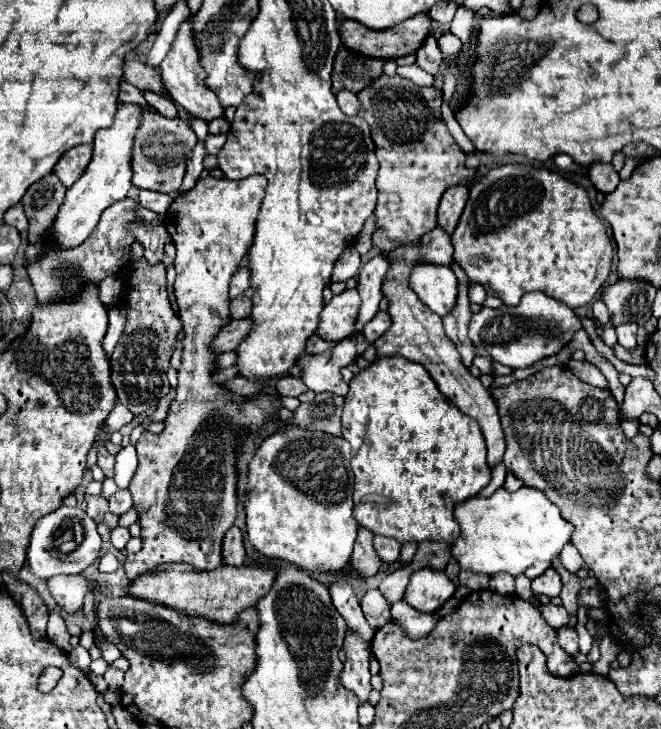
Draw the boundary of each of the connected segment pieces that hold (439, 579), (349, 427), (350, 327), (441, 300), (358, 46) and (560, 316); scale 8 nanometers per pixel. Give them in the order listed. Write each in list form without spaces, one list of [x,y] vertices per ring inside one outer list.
[[[426,567],[410,577],[404,599],[418,611],[434,613],[444,605],[444,601],[454,595],[454,591],[456,587],[444,571]]]
[[[402,355],[378,357],[368,369],[354,375],[342,413],[342,437],[352,445],[354,519],[374,535],[392,537],[398,543],[454,543],[460,537],[454,507],[490,483],[486,441],[478,423],[466,413],[460,413],[438,391],[420,363],[412,363]]]
[[[346,289],[340,295],[334,295],[320,313],[320,325],[316,333],[328,341],[340,341],[354,333],[358,311],[360,311],[360,293],[358,289]]]
[[[418,259],[412,265],[410,289],[440,317],[454,307],[458,295],[456,287],[458,279],[448,265],[436,265],[424,259]]]
[[[420,13],[416,17],[410,17],[408,21],[404,21],[396,29],[384,29],[384,31],[372,31],[372,29],[360,25],[358,21],[346,19],[340,25],[338,31],[340,31],[342,43],[348,49],[356,51],[356,53],[362,53],[362,55],[368,55],[368,57],[378,57],[378,59],[396,59],[396,57],[414,53],[414,51],[418,51],[422,47],[422,43],[426,41],[426,37],[432,33],[432,19],[426,13]]]
[[[536,291],[526,293],[520,305],[516,307],[506,305],[502,305],[500,309],[482,307],[478,313],[472,313],[468,337],[476,347],[484,347],[490,353],[492,361],[498,361],[512,369],[520,369],[530,367],[544,357],[556,355],[562,347],[570,343],[574,331],[578,331],[580,327],[582,327],[580,319],[572,309],[564,309],[560,301]]]

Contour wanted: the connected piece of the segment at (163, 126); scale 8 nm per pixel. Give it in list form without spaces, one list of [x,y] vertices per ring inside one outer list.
[[[144,111],[142,125],[136,133],[136,141],[132,149],[132,171],[134,171],[132,185],[136,185],[138,189],[150,189],[160,193],[178,191],[186,175],[186,161],[192,155],[196,143],[198,137],[184,119],[180,117],[168,119],[156,111]]]

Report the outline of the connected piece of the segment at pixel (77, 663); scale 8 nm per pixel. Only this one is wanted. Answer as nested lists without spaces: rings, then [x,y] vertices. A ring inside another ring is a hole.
[[[78,645],[78,647],[72,647],[72,651],[68,653],[68,661],[70,661],[70,665],[74,665],[74,667],[78,667],[78,669],[82,669],[84,673],[86,671],[90,671],[90,655],[88,655],[88,651],[82,647],[82,645]]]

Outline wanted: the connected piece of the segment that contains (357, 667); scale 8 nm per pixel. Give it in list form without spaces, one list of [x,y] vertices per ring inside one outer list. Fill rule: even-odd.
[[[346,633],[346,661],[344,661],[344,671],[342,671],[342,685],[352,691],[360,703],[368,701],[368,695],[372,691],[370,685],[370,669],[368,669],[368,659],[370,659],[370,645],[360,641],[354,633]]]

